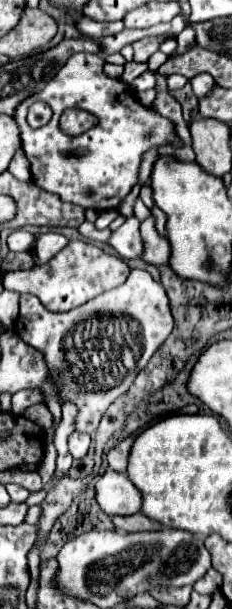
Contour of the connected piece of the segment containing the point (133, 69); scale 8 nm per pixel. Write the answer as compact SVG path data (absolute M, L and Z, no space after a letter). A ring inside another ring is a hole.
M135 61L125 63L123 67L125 67L125 71L123 71L123 75L121 75L121 81L125 81L127 85L129 85L133 79L137 79L141 73L147 71L147 65L143 65L143 63L135 63Z

